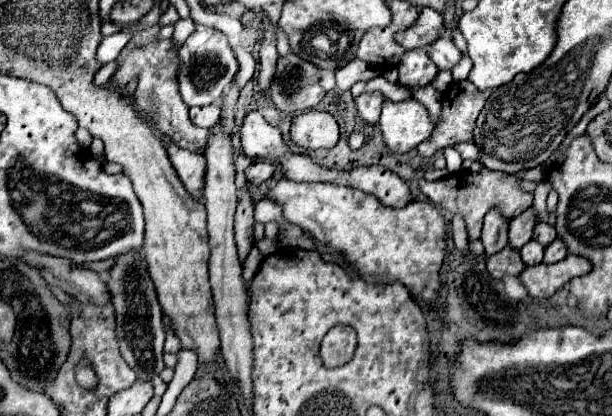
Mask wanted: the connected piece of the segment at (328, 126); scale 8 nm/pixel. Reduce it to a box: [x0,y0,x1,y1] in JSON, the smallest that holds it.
[290,112,340,150]

